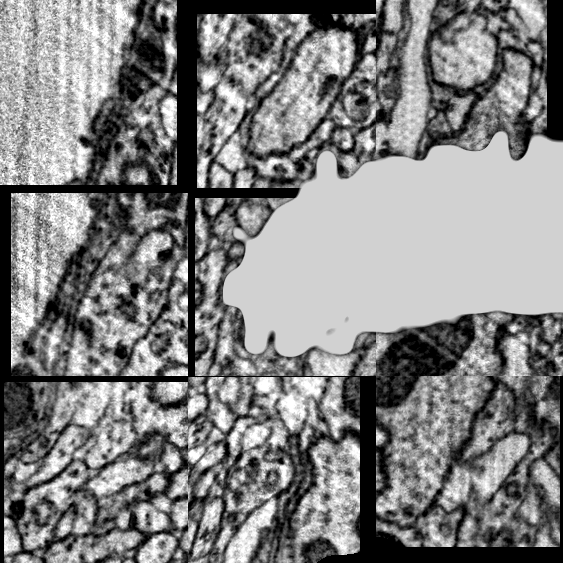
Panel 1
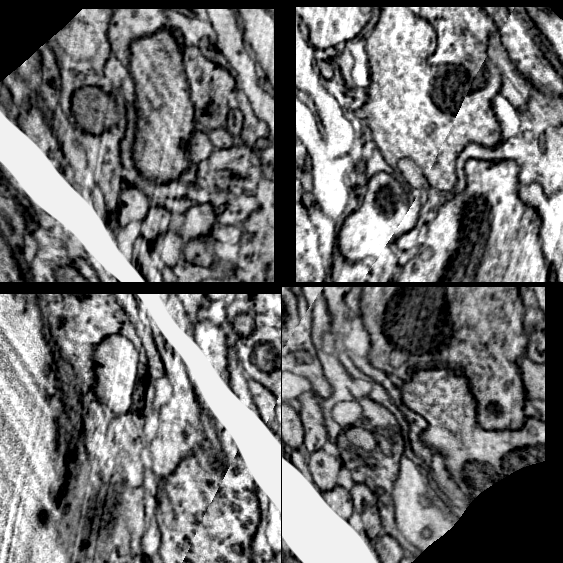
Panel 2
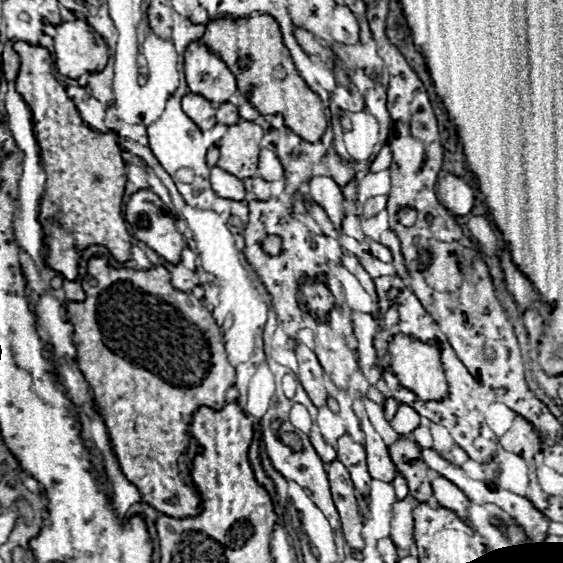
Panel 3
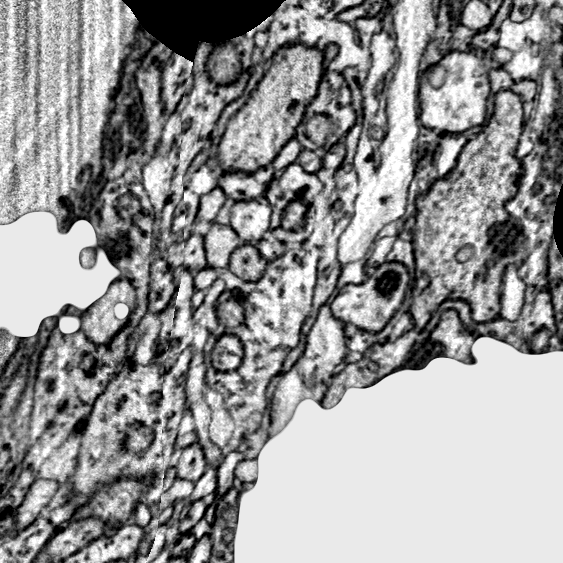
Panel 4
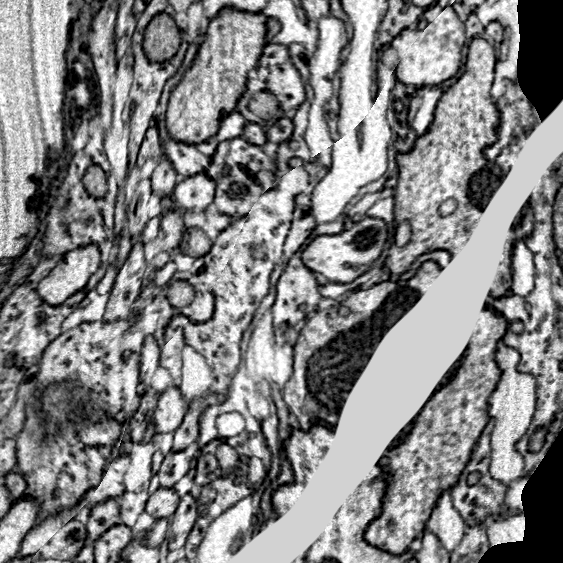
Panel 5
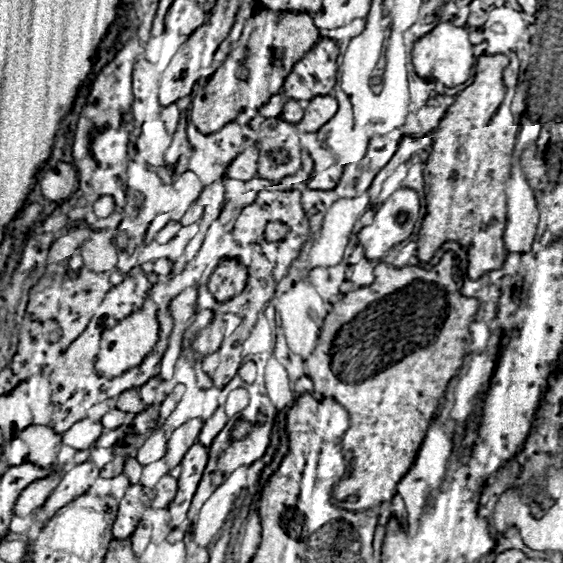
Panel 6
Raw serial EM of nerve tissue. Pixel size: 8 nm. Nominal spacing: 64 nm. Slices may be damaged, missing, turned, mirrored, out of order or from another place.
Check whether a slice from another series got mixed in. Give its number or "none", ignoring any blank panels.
none

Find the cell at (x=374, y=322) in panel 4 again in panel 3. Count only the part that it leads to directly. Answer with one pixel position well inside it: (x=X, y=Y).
(x=144, y=214)

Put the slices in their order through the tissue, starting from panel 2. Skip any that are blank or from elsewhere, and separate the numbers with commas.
2, 5, 4, 1, 6, 3

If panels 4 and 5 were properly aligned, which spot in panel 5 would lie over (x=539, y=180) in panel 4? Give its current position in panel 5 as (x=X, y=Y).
(x=514, y=128)

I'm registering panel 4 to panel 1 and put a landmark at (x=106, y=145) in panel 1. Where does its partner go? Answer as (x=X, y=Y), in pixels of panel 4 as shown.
(x=87, y=209)

